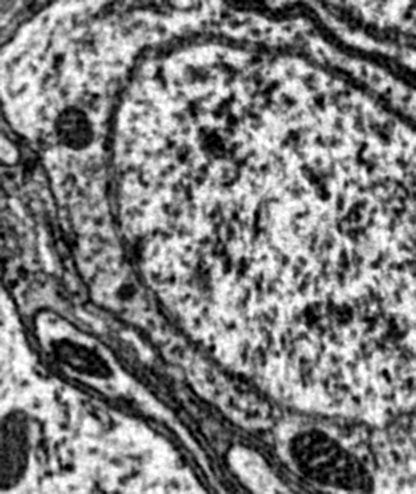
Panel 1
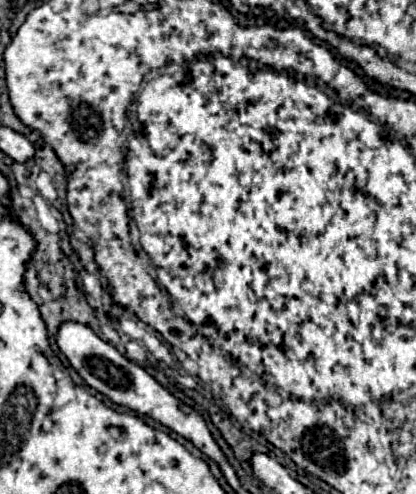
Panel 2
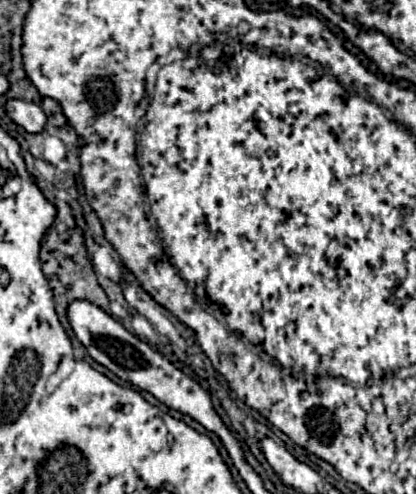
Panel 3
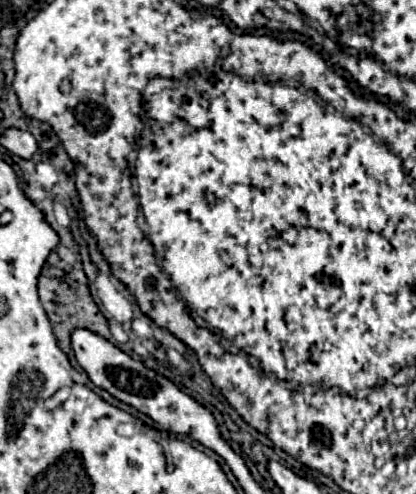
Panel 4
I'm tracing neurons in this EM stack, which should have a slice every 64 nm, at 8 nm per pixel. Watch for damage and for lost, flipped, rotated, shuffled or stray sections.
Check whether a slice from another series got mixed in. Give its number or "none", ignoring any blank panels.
none

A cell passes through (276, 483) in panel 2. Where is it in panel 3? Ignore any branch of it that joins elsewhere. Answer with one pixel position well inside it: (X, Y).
(300, 477)

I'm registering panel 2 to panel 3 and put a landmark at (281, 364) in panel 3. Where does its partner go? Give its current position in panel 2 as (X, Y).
(279, 383)

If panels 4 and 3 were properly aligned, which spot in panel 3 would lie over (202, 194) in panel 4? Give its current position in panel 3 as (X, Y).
(210, 172)

